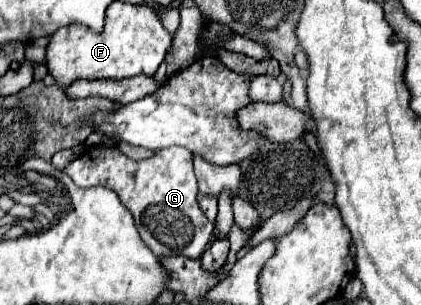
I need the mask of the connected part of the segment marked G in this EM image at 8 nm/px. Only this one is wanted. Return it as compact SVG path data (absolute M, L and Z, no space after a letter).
M90 146L82 156L72 160L64 174L68 174L76 186L106 186L114 190L120 202L132 212L136 228L142 240L152 248L152 252L162 256L188 256L200 258L206 250L214 224L208 222L204 212L198 206L198 182L194 176L192 152L186 148L164 148L156 150L146 160L130 160L118 148L100 148Z

